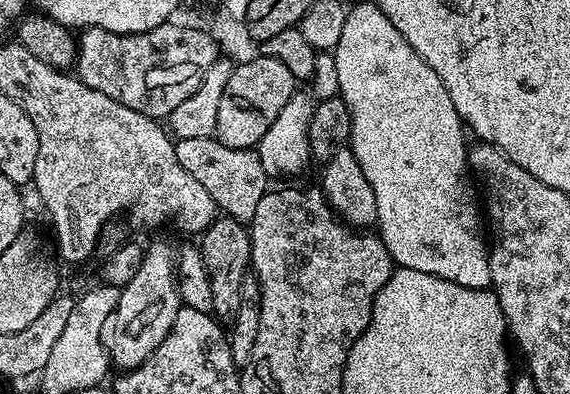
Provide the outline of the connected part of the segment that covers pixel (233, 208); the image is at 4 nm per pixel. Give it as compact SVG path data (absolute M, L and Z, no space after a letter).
M202 137L201 139L178 139L175 141L177 163L209 191L216 210L220 214L232 217L234 221L249 223L253 219L253 211L257 211L257 203L269 191L269 176L262 167L261 159L255 149L238 149L225 147L218 137Z

